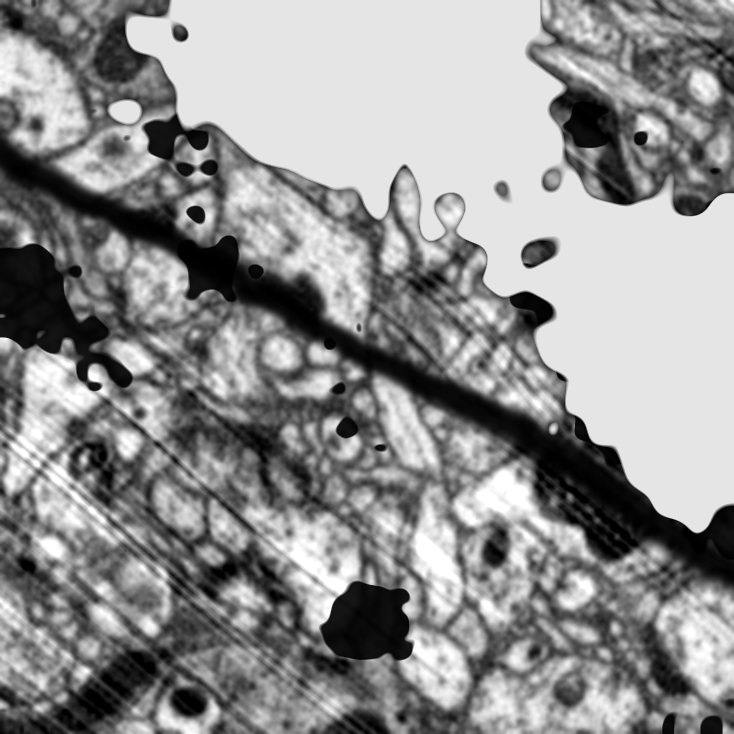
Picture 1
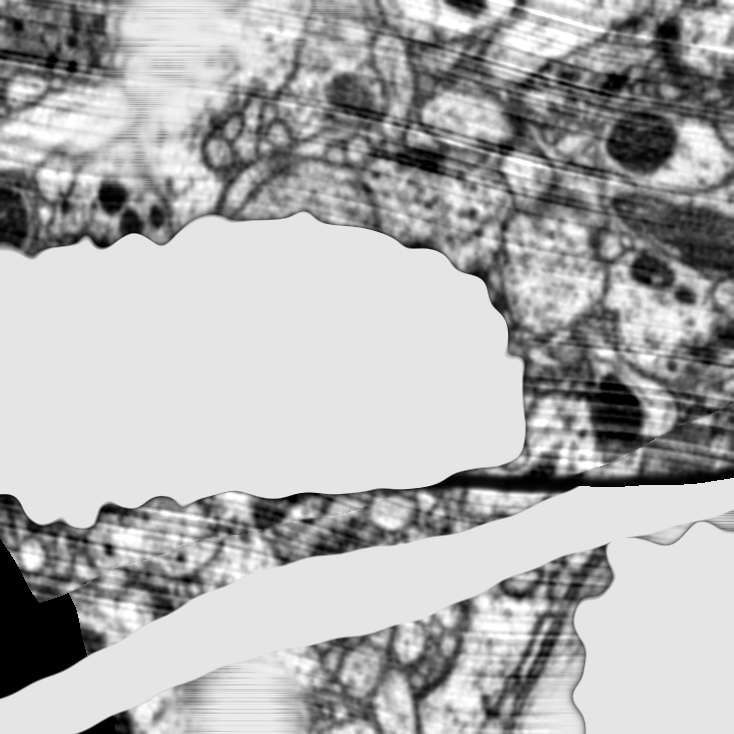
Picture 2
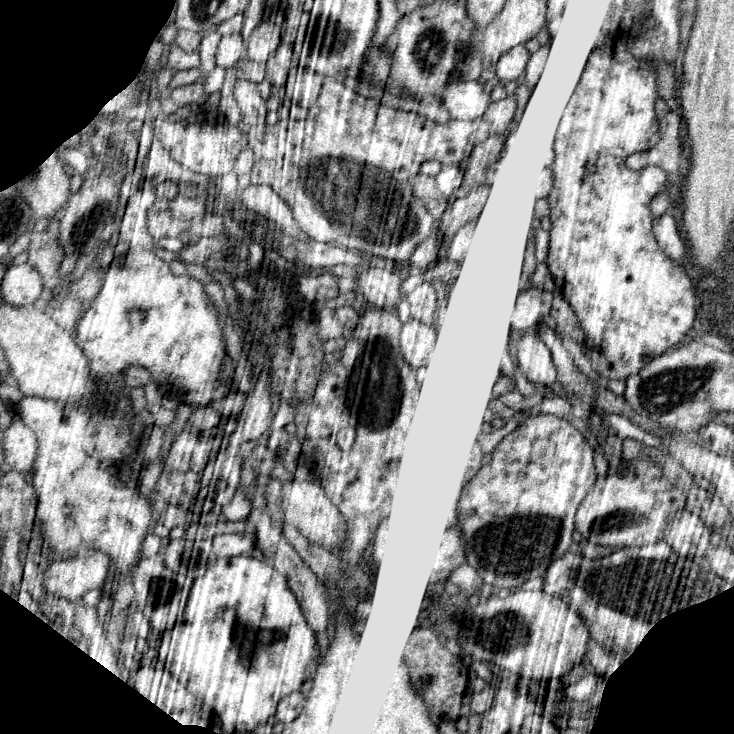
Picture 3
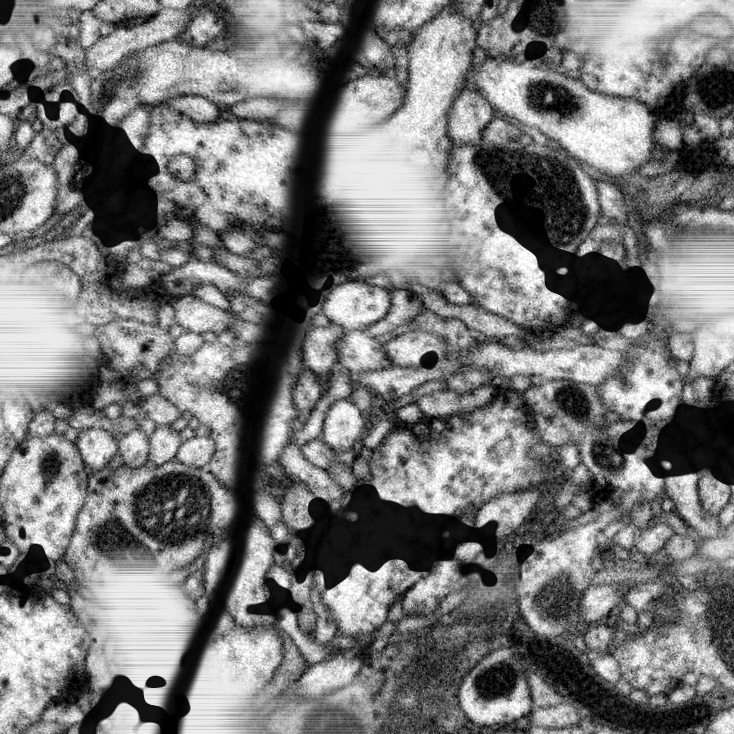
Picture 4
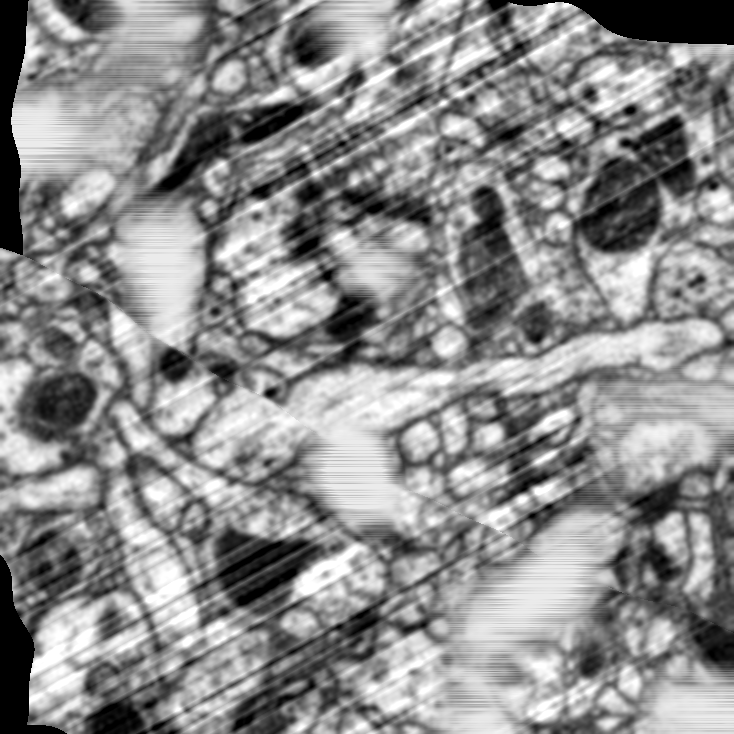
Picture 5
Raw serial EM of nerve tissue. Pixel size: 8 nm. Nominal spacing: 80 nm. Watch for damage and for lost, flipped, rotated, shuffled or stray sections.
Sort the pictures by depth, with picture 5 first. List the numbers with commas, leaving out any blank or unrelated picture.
5, 1, 4, 3, 2

